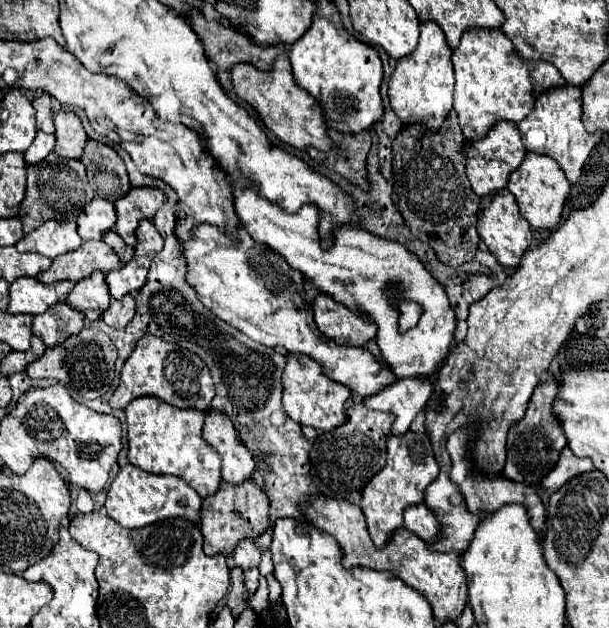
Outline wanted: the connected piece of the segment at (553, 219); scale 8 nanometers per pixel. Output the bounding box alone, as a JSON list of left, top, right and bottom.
[507,153,571,231]

